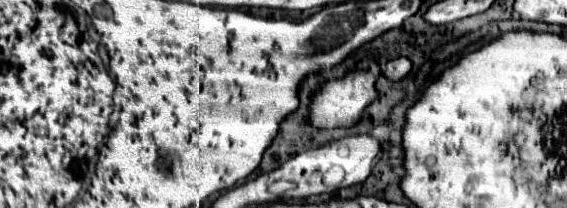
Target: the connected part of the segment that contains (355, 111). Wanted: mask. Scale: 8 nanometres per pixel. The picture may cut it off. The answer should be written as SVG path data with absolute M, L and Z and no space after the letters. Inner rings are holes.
M349 72L341 80L323 84L323 88L313 96L309 124L315 128L349 128L361 118L361 112L375 100L375 96L375 78L371 72Z

